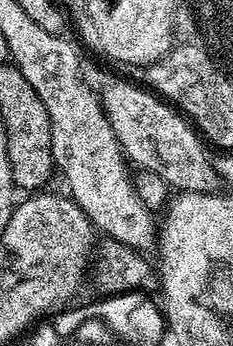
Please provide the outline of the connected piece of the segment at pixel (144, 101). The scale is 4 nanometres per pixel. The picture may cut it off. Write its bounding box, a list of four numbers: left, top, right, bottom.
[100,80,217,192]

